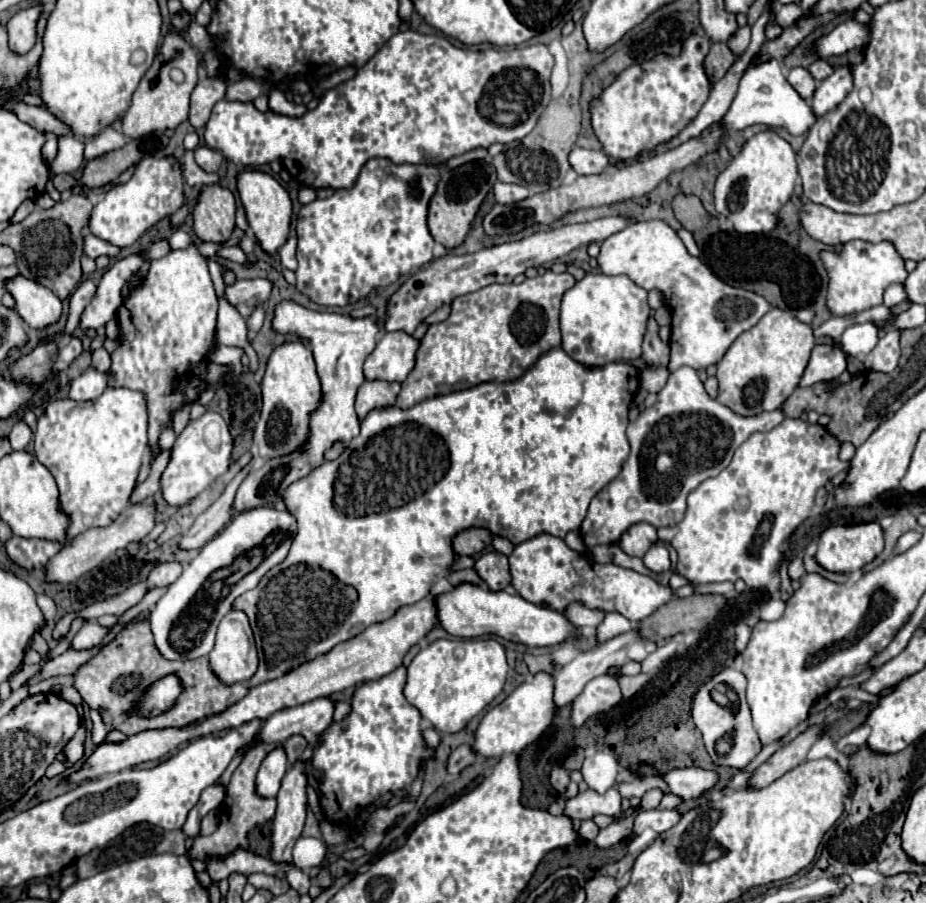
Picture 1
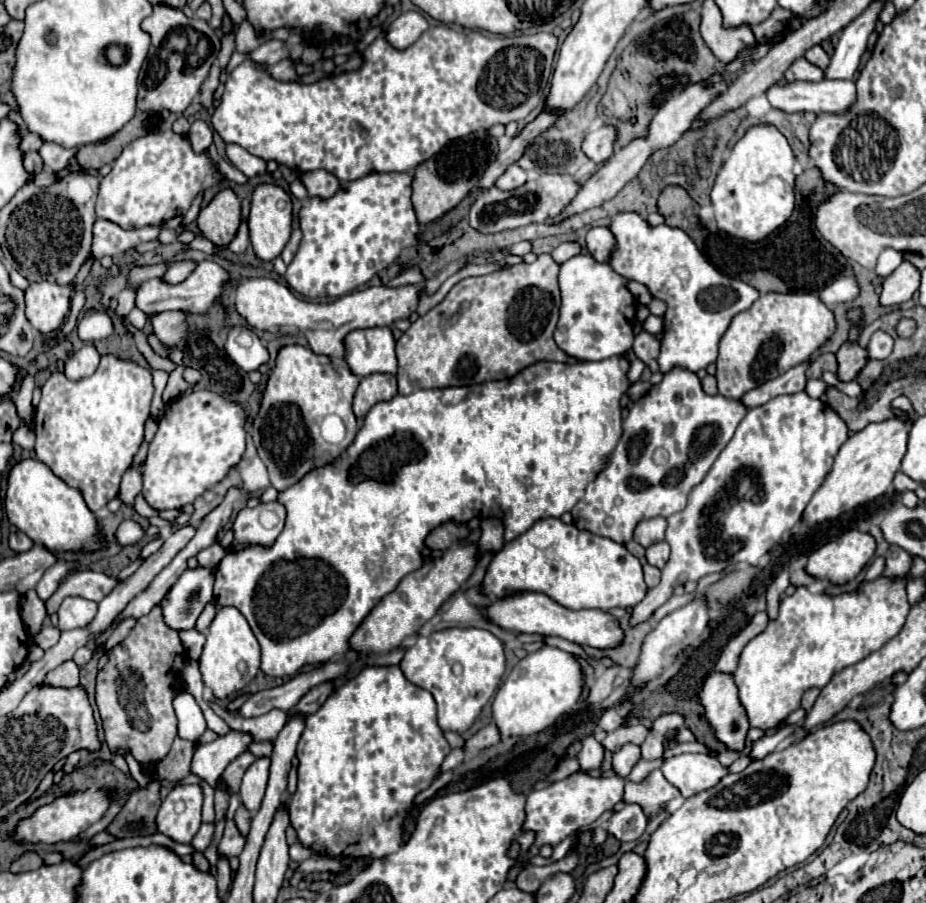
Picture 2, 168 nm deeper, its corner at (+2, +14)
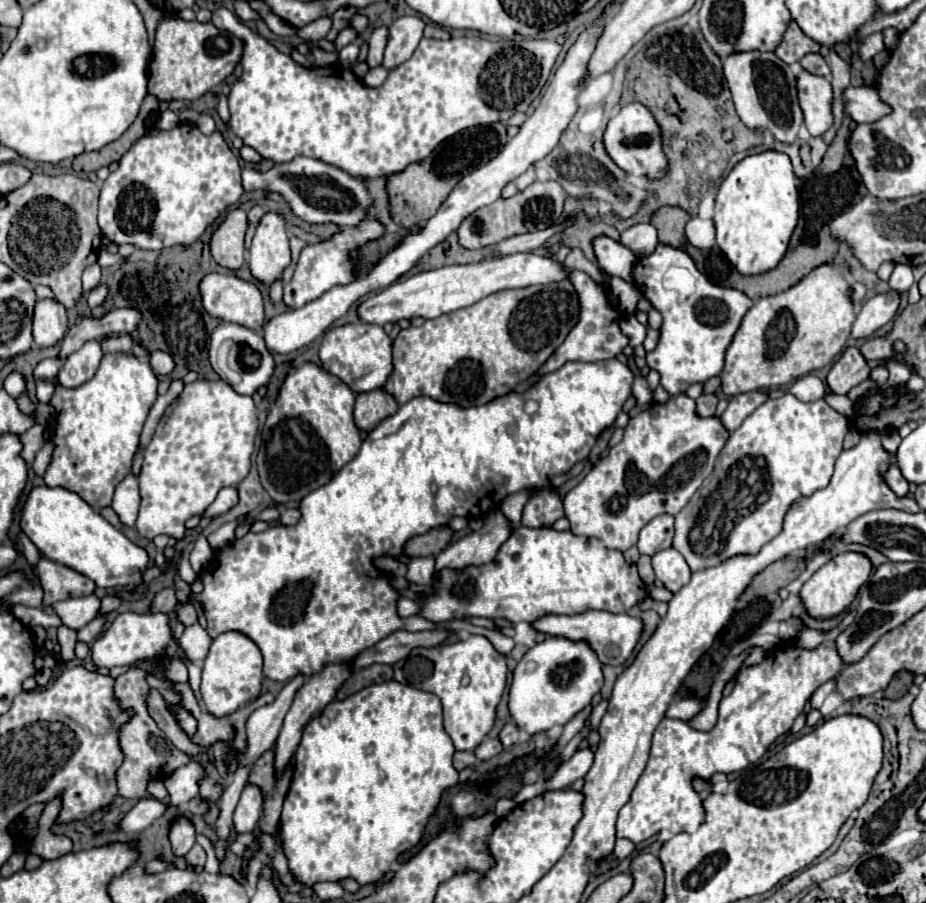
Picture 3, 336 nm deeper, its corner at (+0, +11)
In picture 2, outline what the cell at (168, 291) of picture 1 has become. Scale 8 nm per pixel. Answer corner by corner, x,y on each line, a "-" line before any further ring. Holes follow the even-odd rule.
171,261
161,279
169,285
177,285
177,283
185,281
185,277
189,277
189,273
193,273
193,265
197,265
197,263
195,261

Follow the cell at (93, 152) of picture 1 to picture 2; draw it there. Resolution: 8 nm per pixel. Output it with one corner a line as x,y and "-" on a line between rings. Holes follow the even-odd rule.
43,143
43,147
39,149
45,167
51,171
65,169
69,165
69,159
75,157
75,153
77,149
61,149
61,145
53,145
53,143

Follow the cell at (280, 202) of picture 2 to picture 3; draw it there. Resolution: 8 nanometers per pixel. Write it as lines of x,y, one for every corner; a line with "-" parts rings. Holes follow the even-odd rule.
267,212
257,226
253,244
249,248
249,270
253,278
271,286
281,278
289,262
291,250
285,220
275,212

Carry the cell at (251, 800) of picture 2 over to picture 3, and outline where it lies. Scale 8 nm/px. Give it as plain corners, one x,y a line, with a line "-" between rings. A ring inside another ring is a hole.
247,784
243,788
243,794
241,794
235,814
233,814
233,830
237,834
253,832
257,828
259,818
261,818
261,806
263,806
261,790
253,784

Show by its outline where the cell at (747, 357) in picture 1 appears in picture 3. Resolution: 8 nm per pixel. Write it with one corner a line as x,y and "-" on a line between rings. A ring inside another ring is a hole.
827,262
813,268
803,280
795,286
787,288
785,292
761,298
753,304
753,308
745,314
725,358
725,368
721,374
721,388
727,396
737,396
751,390
785,386
817,368
823,368
833,362
833,358
845,346
851,326
855,322
855,306
851,300
851,282
847,280
845,272
849,266
845,262

